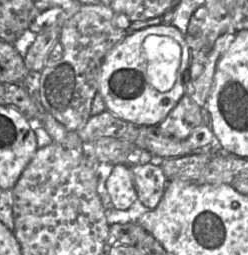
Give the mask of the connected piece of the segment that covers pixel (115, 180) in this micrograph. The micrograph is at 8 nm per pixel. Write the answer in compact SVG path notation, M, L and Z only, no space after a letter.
M116 164L109 168L105 181L109 206L115 210L128 210L138 200L130 167Z

